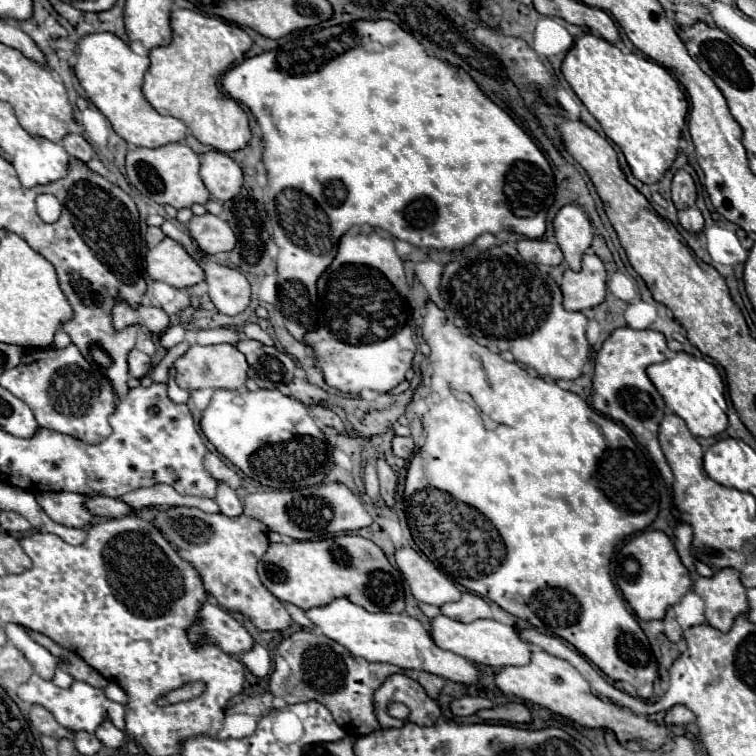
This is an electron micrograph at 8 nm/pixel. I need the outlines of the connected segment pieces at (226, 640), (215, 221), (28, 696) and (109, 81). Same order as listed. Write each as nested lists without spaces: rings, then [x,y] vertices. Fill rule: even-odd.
[[[207,601],[199,607],[195,623],[187,629],[187,637],[195,647],[217,645],[229,655],[239,655],[255,643],[247,629],[237,623],[231,613]]]
[[[205,213],[201,217],[193,217],[187,225],[191,237],[197,241],[199,249],[207,255],[215,255],[219,251],[233,251],[237,237],[231,227],[219,219],[217,215]]]
[[[33,675],[25,685],[19,687],[19,697],[27,703],[37,703],[37,705],[43,705],[47,707],[57,721],[61,721],[61,725],[65,725],[67,729],[71,731],[87,731],[87,733],[95,733],[95,729],[111,715],[111,723],[125,731],[125,713],[127,713],[127,705],[121,705],[121,703],[115,703],[111,701],[103,689],[97,689],[93,685],[87,685],[87,683],[81,683],[81,681],[75,681],[69,689],[59,689],[57,685],[53,685],[51,681],[45,681],[37,675]]]
[[[91,33],[79,41],[75,75],[81,81],[89,101],[109,119],[113,131],[127,143],[137,147],[163,147],[169,143],[183,143],[187,125],[175,117],[157,113],[145,99],[141,85],[151,61],[147,55],[137,55],[127,43],[113,33]]]

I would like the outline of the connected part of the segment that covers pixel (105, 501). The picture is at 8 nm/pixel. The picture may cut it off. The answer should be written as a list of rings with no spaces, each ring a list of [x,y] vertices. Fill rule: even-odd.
[[[91,497],[87,501],[87,505],[89,505],[89,511],[95,517],[105,517],[105,519],[125,517],[125,515],[129,515],[129,513],[135,511],[131,505],[127,505],[125,501],[115,499],[115,497]]]

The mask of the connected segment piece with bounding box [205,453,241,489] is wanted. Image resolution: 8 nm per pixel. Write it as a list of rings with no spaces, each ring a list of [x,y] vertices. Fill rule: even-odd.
[[[207,453],[207,455],[205,455],[205,469],[209,469],[209,473],[211,473],[217,481],[225,481],[229,487],[239,489],[239,485],[241,485],[241,475],[239,475],[233,467],[229,467],[221,455],[217,455],[217,453]]]

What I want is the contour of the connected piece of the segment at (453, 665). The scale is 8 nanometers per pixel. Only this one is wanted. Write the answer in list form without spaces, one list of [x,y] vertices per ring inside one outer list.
[[[335,599],[325,607],[315,607],[305,611],[307,617],[321,629],[329,639],[345,645],[355,657],[363,657],[373,663],[391,663],[401,669],[421,669],[433,675],[441,675],[455,683],[477,685],[479,669],[467,657],[461,657],[453,651],[445,651],[435,645],[431,631],[421,621],[409,615],[393,615],[393,613],[369,613],[359,605],[353,605],[347,599]]]

